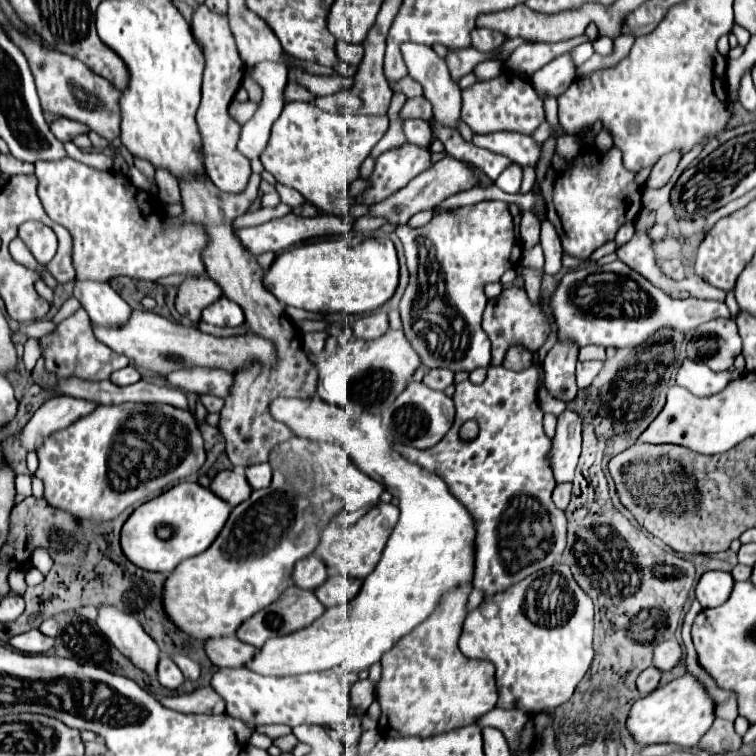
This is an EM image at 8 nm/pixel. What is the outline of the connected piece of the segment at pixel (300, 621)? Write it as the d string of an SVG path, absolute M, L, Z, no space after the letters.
M296 585L288 587L278 601L274 601L272 605L264 607L260 613L252 615L240 629L238 629L238 639L244 643L250 643L254 647L262 647L268 639L272 637L282 637L282 635L290 635L302 627L308 627L310 623L314 623L322 613L326 611L326 607L318 601L318 597L314 595L314 591L304 591Z

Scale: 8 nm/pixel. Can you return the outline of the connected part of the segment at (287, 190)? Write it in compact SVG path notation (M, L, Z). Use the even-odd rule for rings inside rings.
M280 183L276 185L276 189L278 189L278 193L280 193L280 199L286 203L286 205L290 205L290 207L298 207L298 205L304 205L306 203L306 199L296 191L296 189L292 189L292 187L282 187Z

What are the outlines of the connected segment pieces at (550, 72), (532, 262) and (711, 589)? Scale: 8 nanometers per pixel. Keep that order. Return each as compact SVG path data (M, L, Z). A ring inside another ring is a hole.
M566 53L558 59L550 61L536 73L532 73L530 83L532 83L534 91L538 93L538 97L544 101L546 97L560 97L574 79L576 79L576 67Z
M536 245L534 249L524 251L524 253L522 253L522 259L520 259L520 265L522 265L522 267L526 267L526 269L542 269L542 267L544 267L542 247L540 247L540 245Z
M708 571L700 577L696 585L696 597L704 609L722 605L728 601L734 587L734 579L726 571Z

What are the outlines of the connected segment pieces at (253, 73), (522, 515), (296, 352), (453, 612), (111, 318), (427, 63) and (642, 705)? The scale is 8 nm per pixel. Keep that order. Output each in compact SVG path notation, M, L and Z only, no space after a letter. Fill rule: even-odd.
M258 63L256 67L250 69L250 77L262 87L262 101L256 109L256 113L252 115L250 121L246 121L242 125L242 133L240 133L240 141L238 141L238 151L248 157L248 159L260 159L264 147L268 145L270 139L270 129L274 125L274 121L280 117L282 107L284 107L284 87L288 83L288 67L284 63Z
M503 365L489 366L486 379L480 385L474 385L470 381L456 385L456 391L452 395L456 417L448 435L444 435L444 439L436 443L436 447L430 447L428 451L416 451L414 447L394 445L394 449L410 463L436 473L450 487L456 499L460 499L460 503L468 507L472 517L482 523L476 525L478 537L474 589L484 591L484 599L506 591L508 587L536 571L552 567L566 547L566 515L552 503L552 491L556 487L552 467L548 463L552 443L542 429L542 411L536 399L536 369L530 367L528 371L514 373L503 368ZM470 419L478 423L480 431L476 439L464 441L458 435L458 427L462 427Z
M252 173L250 183L244 193L232 195L218 191L214 183L206 175L194 175L180 181L182 191L182 203L184 213L178 219L168 217L168 223L204 223L210 235L210 247L204 251L204 265L208 269L208 275L212 281L216 281L230 301L238 303L244 311L244 323L248 323L248 335L258 335L264 339L270 339L276 349L276 361L268 367L260 363L258 359L248 359L238 371L234 371L234 383L230 387L230 393L224 397L224 407L220 411L220 425L218 429L226 437L226 453L234 465L248 467L256 463L268 461L270 449L292 439L294 431L268 413L268 405L272 399L282 397L300 397L310 399L316 395L316 367L302 351L300 333L290 321L290 317L284 313L284 307L274 299L274 295L268 295L262 279L264 271L256 263L252 255L242 247L238 237L234 235L232 221L246 213L250 203L258 195L260 175Z
M460 587L444 595L438 609L382 657L382 679L378 683L382 711L378 731L384 737L432 737L470 725L476 717L496 707L494 665L472 661L458 649L470 589Z
M76 279L74 289L78 289L78 299L88 311L90 321L98 325L122 325L130 315L130 305L110 287L108 281L80 281ZM84 285L98 285L86 289Z
M402 43L400 47L402 57L406 61L408 67L408 75L412 79L416 79L422 87L424 87L424 97L432 103L434 107L434 117L446 125L446 127L454 127L460 121L460 87L452 81L450 71L446 67L446 61L442 57L436 55L436 51L428 45L418 45L418 43Z
M684 675L668 685L658 687L644 699L640 697L628 715L628 729L638 741L638 745L650 743L676 743L682 747L696 747L702 735L714 723L714 699L706 691L704 683L698 681L694 675Z

